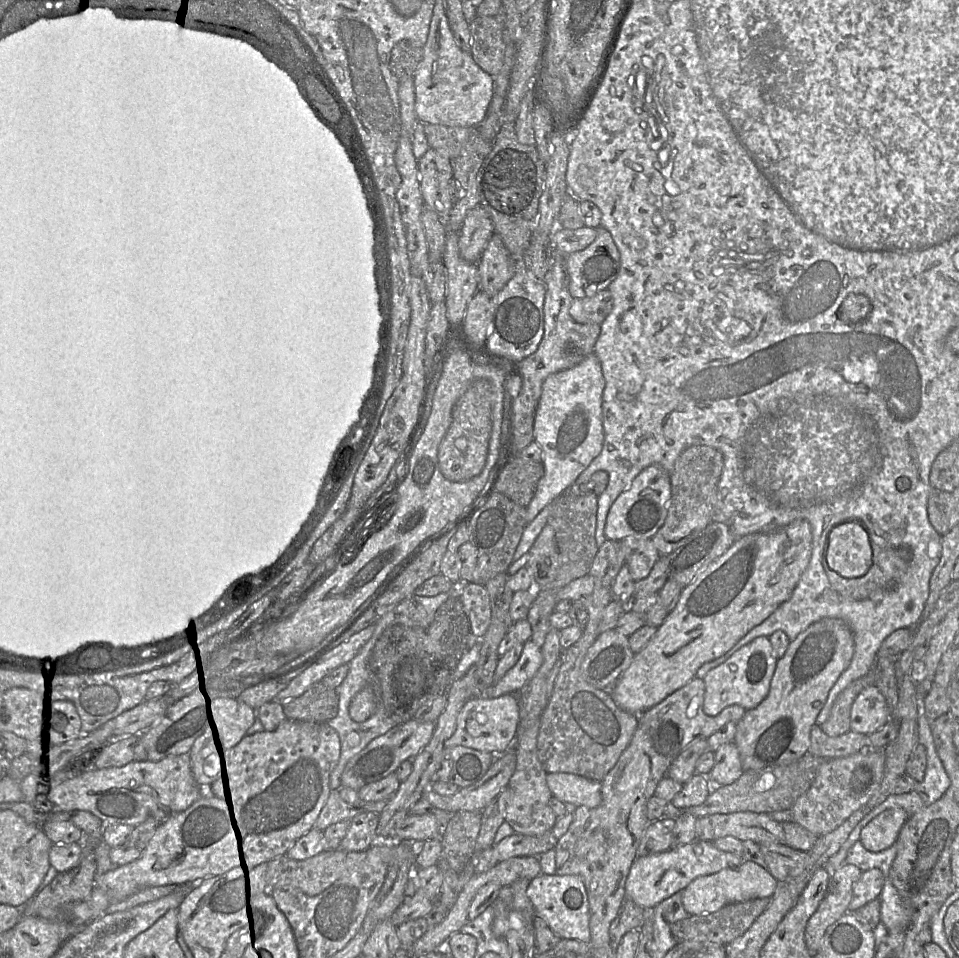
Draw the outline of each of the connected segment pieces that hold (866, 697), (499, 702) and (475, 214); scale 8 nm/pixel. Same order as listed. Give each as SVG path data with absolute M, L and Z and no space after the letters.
M870 684L853 702L850 729L870 735L883 728L890 719L890 710L884 696L875 684Z
M516 694L497 698L473 696L460 711L454 734L445 741L444 748L464 746L482 752L500 755L513 745L520 722L520 706Z
M477 205L466 215L459 231L459 253L467 262L478 263L491 236L494 225L489 213Z

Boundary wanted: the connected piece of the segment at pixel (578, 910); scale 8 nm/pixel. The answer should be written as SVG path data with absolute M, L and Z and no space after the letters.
M542 873L530 881L526 894L536 915L543 918L559 938L590 941L588 895L579 876Z

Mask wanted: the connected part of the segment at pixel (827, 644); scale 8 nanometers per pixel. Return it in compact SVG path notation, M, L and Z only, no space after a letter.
M824 618L815 622L790 642L785 655L777 661L767 697L756 708L746 710L738 722L734 742L744 771L788 765L809 753L812 727L816 725L831 688L850 665L854 650L853 633L838 618Z

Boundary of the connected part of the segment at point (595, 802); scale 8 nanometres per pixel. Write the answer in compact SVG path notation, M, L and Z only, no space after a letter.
M547 773L546 781L552 796L562 803L568 802L576 807L588 808L596 808L601 804L599 781L570 773Z

